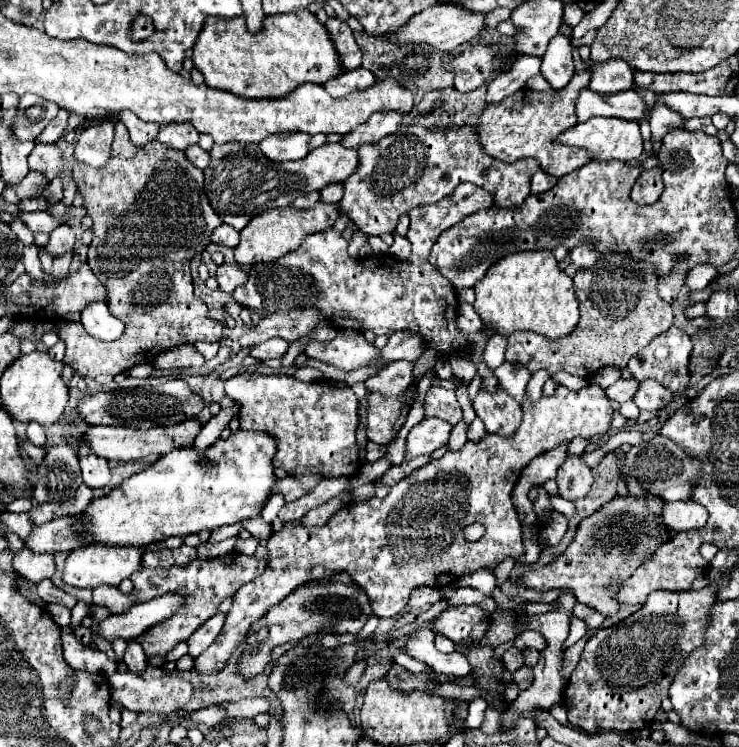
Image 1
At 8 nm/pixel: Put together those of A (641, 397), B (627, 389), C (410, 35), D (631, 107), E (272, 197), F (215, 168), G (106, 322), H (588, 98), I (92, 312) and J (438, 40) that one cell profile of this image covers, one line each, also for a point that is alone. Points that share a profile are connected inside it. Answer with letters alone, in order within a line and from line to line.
A
B
C J
D H
E F
G I

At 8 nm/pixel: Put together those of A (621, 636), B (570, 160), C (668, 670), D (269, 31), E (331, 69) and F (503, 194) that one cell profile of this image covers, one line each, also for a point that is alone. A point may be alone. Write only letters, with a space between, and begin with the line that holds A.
A C
B
D E
F

